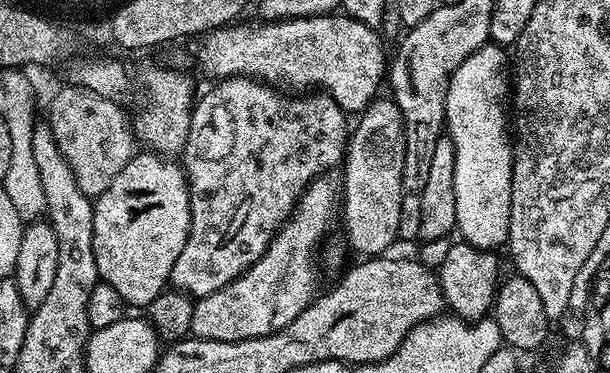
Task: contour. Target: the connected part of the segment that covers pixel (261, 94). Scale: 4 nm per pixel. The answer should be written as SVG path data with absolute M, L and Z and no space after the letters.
M252 77L222 79L214 82L210 87L213 88L202 99L200 96L193 105L189 136L185 142L185 150L183 152L185 180L189 183L191 229L187 237L187 245L183 245L183 253L179 253L179 261L175 261L175 269L169 274L170 284L176 290L184 291L190 297L210 295L219 289L223 289L223 285L238 279L248 267L255 265L255 261L259 261L259 257L263 257L267 245L273 240L277 230L289 220L289 216L293 213L293 208L301 200L303 192L308 189L309 182L312 179L319 178L320 175L332 172L334 170L332 167L340 168L342 166L351 134L351 123L345 120L348 119L347 112L330 95L324 93L301 93L294 97L284 90L268 83L262 83L261 80Z

